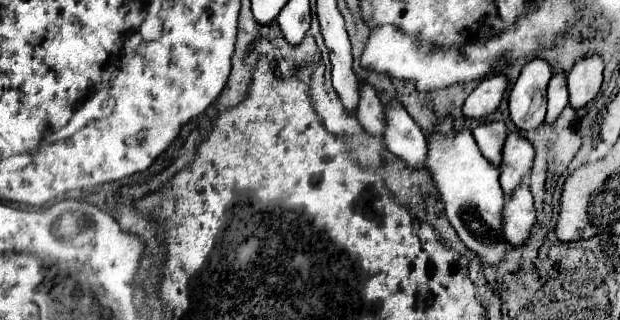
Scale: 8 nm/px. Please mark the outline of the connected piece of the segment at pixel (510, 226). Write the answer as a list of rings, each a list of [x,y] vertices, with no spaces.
[[[522,180],[522,184],[504,200],[506,200],[506,204],[502,210],[502,232],[510,244],[522,244],[530,236],[530,228],[532,228],[534,216],[536,216],[534,214],[534,200],[532,200],[530,188],[528,188],[528,180]]]

